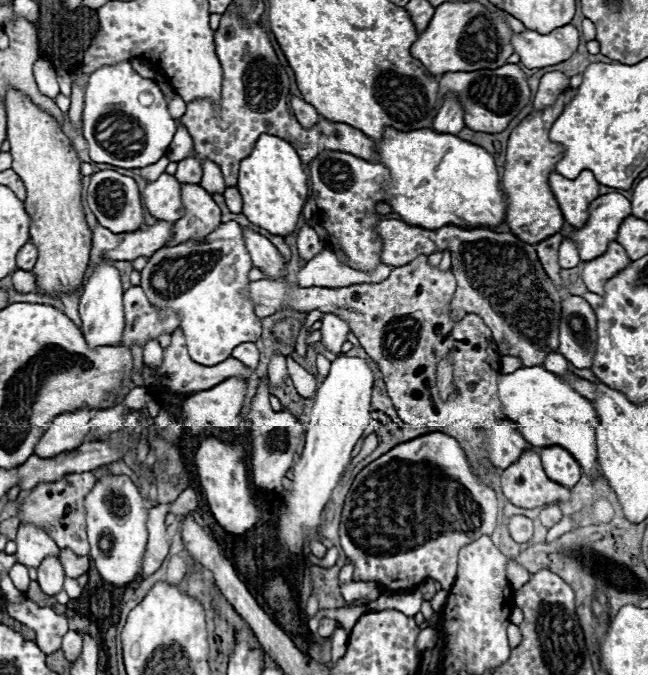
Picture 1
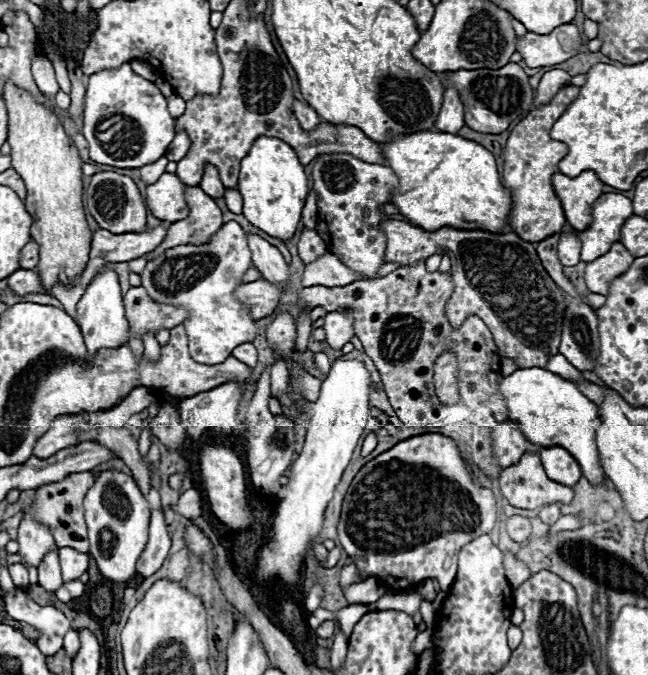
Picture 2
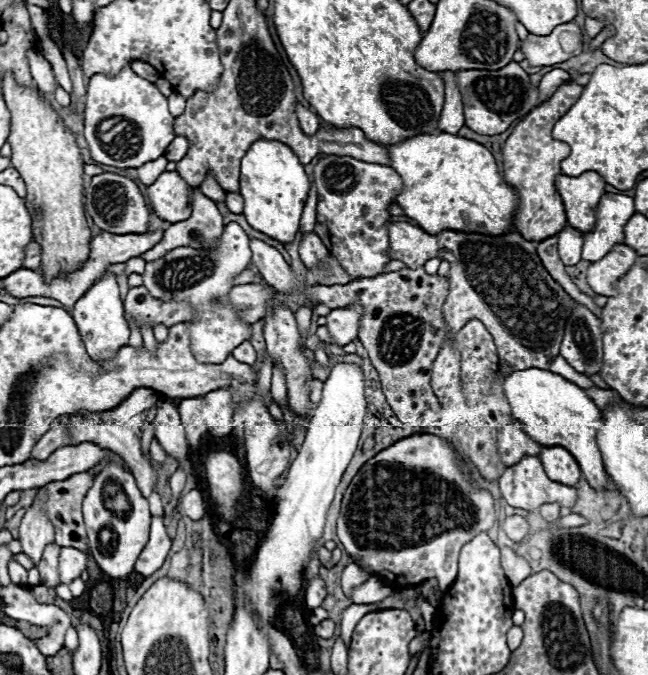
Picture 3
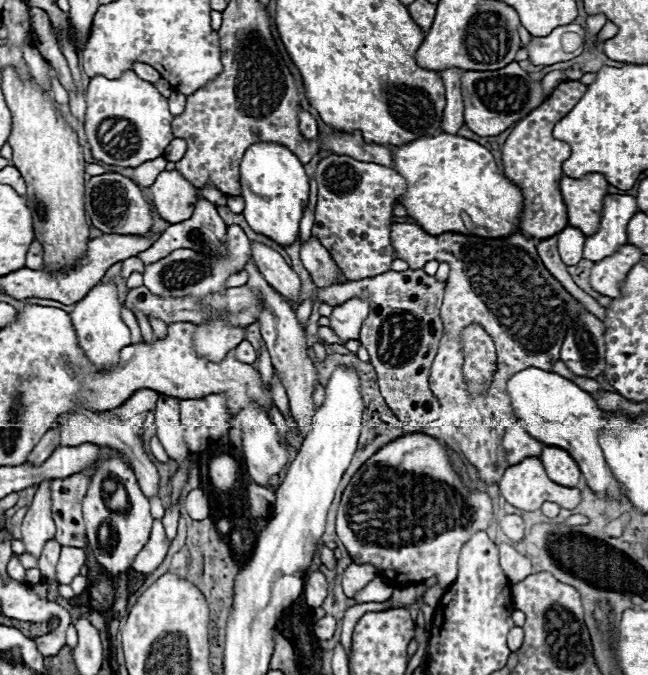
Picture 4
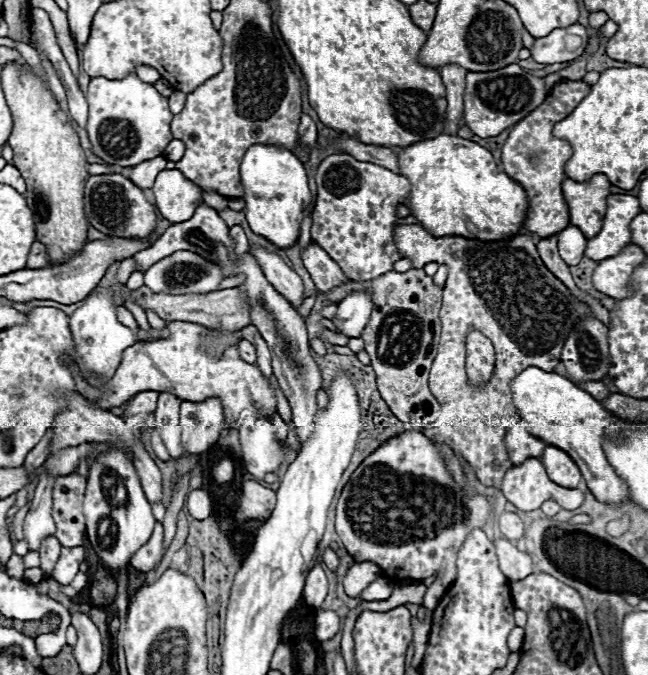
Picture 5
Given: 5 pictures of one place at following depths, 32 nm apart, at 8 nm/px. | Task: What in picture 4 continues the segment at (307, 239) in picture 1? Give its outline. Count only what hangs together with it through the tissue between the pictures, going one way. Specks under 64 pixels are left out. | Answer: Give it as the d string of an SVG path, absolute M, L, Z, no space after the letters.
M310 236L306 242L302 242L300 258L302 258L306 270L312 274L316 286L332 286L332 284L336 284L334 278L338 274L336 272L338 268L332 262L328 250L320 244L318 238Z

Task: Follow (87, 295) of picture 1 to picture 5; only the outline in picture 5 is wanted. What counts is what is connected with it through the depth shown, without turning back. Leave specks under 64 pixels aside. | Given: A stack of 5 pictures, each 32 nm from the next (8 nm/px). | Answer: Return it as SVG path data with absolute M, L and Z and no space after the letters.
M100 288L92 290L80 308L74 310L70 316L70 328L74 334L74 346L76 356L80 358L80 368L88 370L90 374L96 374L100 378L112 376L112 370L120 364L124 348L134 344L134 334L130 328L120 324L118 320L118 304L116 304L116 292L114 288Z

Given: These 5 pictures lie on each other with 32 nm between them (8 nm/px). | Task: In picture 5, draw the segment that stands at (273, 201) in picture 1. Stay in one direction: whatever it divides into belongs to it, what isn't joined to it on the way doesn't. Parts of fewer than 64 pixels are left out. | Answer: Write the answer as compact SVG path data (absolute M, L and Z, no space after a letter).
M254 144L246 150L240 164L240 176L246 200L246 220L250 228L274 242L278 248L290 248L298 242L300 222L310 210L310 188L304 164L286 148Z

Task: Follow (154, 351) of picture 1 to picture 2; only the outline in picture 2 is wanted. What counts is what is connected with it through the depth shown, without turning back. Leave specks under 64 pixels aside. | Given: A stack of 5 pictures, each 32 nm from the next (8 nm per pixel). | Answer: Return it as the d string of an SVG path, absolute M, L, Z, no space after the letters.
M148 334L148 336L144 336L146 340L144 340L144 354L146 354L146 358L150 360L150 362L156 362L156 360L160 360L160 344L156 342L156 338L152 336L152 334Z

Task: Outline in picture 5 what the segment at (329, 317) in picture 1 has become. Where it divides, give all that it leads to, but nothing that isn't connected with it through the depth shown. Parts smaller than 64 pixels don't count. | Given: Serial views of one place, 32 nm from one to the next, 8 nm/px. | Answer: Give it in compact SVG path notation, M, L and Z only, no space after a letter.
M356 292L350 294L344 302L338 304L336 316L332 318L332 324L336 326L336 332L348 338L358 338L360 330L366 326L374 302L368 294Z

